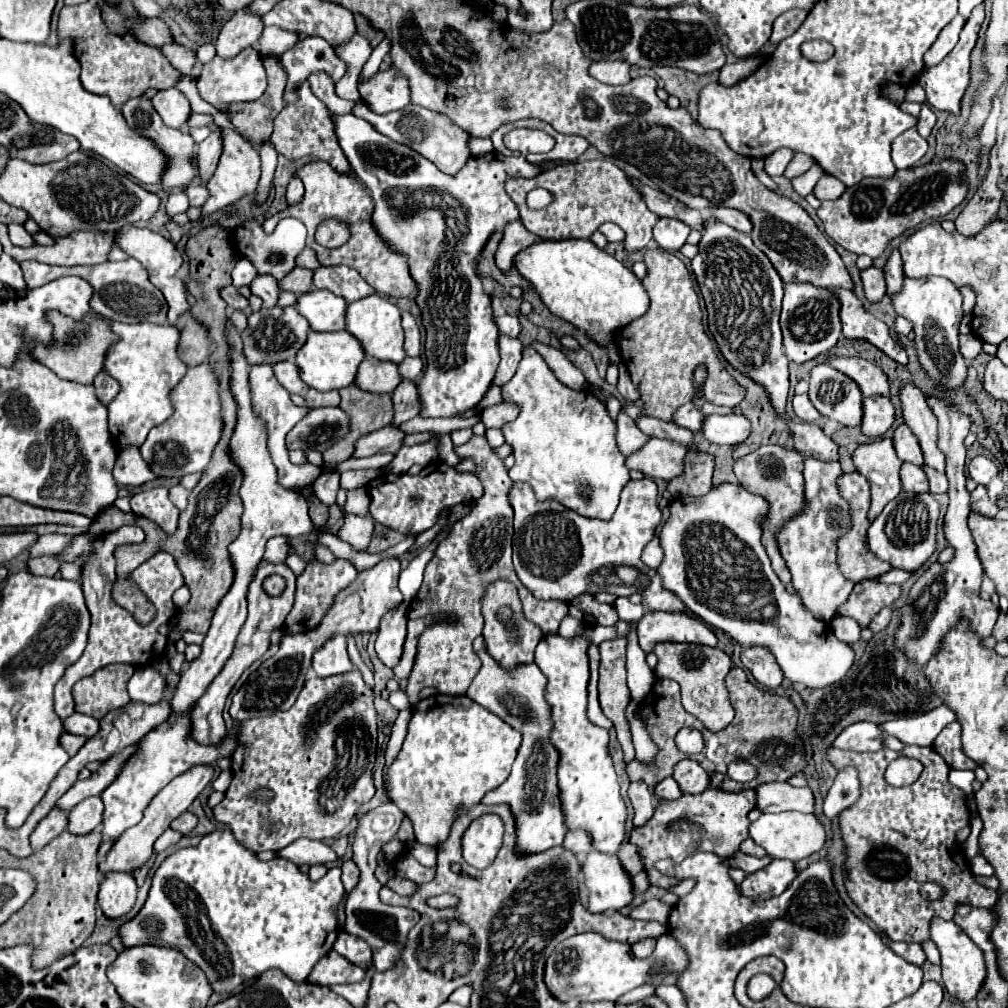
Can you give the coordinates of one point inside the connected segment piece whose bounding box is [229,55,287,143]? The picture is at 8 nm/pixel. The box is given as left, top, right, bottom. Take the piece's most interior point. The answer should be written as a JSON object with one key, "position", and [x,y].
{"position":[254,121]}

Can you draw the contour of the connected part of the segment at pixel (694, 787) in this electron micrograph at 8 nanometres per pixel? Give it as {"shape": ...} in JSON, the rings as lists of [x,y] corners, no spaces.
{"shape":[[[693,759],[679,761],[673,769],[673,779],[679,783],[683,793],[701,793],[711,785],[707,771]]]}

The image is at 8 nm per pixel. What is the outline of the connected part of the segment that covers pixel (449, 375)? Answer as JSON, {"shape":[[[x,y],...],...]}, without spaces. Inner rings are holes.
{"shape":[[[351,113],[331,115],[331,119],[335,123],[337,141],[351,165],[351,171],[369,187],[373,195],[373,223],[379,235],[389,243],[391,249],[407,255],[411,275],[419,285],[417,305],[421,307],[423,325],[427,329],[427,369],[421,383],[417,385],[423,403],[421,417],[455,417],[457,413],[475,409],[487,393],[499,365],[499,333],[491,317],[491,297],[483,291],[481,277],[475,275],[475,255],[483,251],[483,243],[487,243],[493,231],[503,231],[509,221],[519,217],[515,203],[505,193],[505,181],[517,177],[533,178],[541,173],[541,167],[529,163],[525,157],[505,157],[493,151],[483,157],[471,157],[463,171],[451,177],[443,175],[419,153],[375,131],[375,127],[371,127],[371,123],[365,119],[359,119]]]}

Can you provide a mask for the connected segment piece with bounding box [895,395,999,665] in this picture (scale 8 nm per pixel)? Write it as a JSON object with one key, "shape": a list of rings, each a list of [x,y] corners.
{"shape":[[[927,395],[927,403],[931,405],[933,413],[939,419],[939,447],[947,455],[947,477],[949,477],[949,507],[945,513],[945,537],[949,539],[951,547],[955,547],[955,557],[941,565],[931,565],[913,585],[907,605],[901,613],[901,627],[895,633],[895,643],[905,651],[905,655],[917,663],[925,665],[937,651],[939,641],[951,629],[961,617],[971,619],[973,629],[981,637],[991,637],[993,625],[999,617],[999,609],[991,601],[983,601],[979,597],[979,589],[983,580],[983,568],[977,557],[977,547],[973,541],[973,535],[967,527],[967,515],[969,515],[969,491],[965,487],[967,475],[965,475],[965,445],[963,439],[969,433],[969,417],[963,415],[951,401],[941,401],[937,397]]]}

